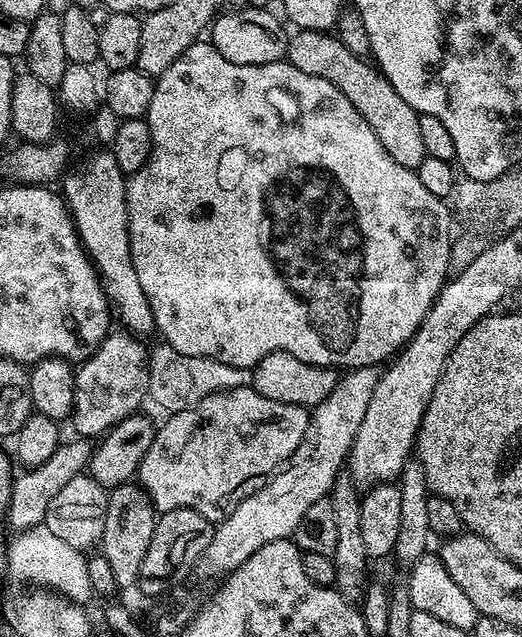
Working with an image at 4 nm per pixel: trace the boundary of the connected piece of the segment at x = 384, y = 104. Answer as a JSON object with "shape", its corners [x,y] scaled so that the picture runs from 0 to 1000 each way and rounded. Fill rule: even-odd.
{"shape":[[[611,47],[556,52],[550,96],[573,107],[573,113],[588,113],[588,119],[611,119],[642,132],[642,138],[649,138],[649,144],[657,144],[657,151],[680,163],[680,176],[688,176],[688,182],[711,195],[711,207],[726,214],[726,226],[734,226],[734,232],[741,232],[743,242],[772,257],[772,264],[799,268],[803,257],[810,257],[818,243],[803,203],[807,181],[787,170],[787,163],[780,163],[780,157],[772,157],[772,151],[764,151],[764,144],[757,144],[757,138],[749,138],[745,127],[713,96],[680,88],[680,82],[670,82],[636,52]]]}

